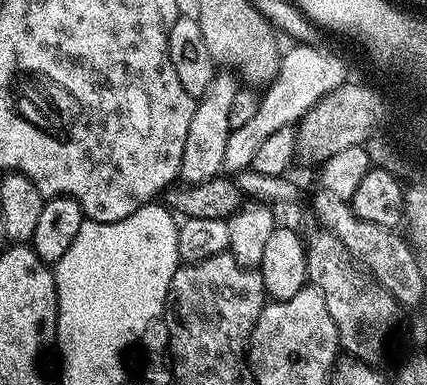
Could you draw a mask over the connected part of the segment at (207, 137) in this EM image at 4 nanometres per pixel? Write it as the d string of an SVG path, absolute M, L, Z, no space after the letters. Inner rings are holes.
M219 71L210 83L210 91L194 105L192 122L188 126L188 138L184 142L184 158L180 173L185 183L199 184L211 180L224 169L224 150L228 147L228 138L232 131L228 114L232 111L232 98L236 98L236 90L240 86L239 77L233 71L230 72Z

